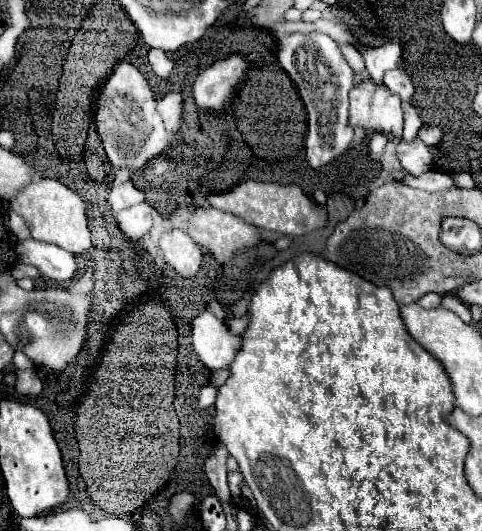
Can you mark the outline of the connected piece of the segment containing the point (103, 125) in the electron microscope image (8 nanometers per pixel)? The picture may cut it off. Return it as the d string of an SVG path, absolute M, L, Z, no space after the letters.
M120 62L108 82L102 86L96 100L96 128L104 142L104 150L114 168L142 168L152 154L158 154L158 146L162 150L170 144L170 138L164 130L160 114L156 112L156 100L152 90L148 88L146 78L128 62Z

